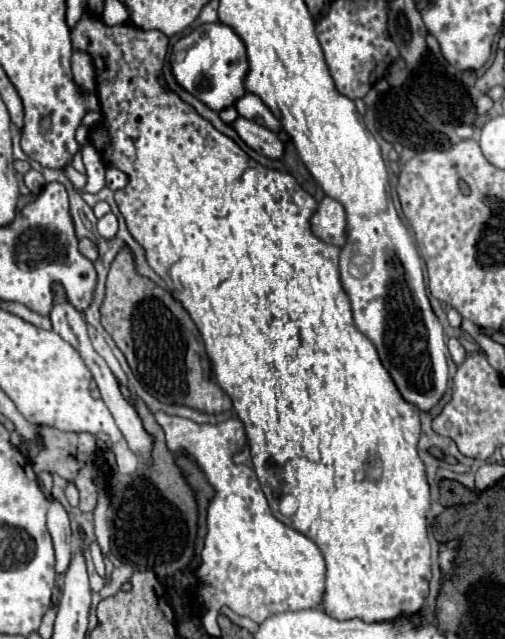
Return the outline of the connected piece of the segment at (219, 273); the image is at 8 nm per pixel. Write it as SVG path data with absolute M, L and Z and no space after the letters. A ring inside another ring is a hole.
M101 21L77 23L77 31L71 31L71 41L75 49L87 51L93 57L97 75L97 95L101 101L101 111L105 113L103 125L91 129L89 141L107 165L113 165L129 175L129 185L121 191L115 191L115 203L127 223L129 233L145 249L151 269L167 283L171 295L183 305L183 309L197 325L217 385L231 397L233 411L245 425L249 449L253 447L253 467L273 515L279 517L285 525L309 537L321 549L327 565L325 593L321 601L323 611L339 621L361 619L365 623L389 621L401 615L419 615L425 607L431 581L431 549L427 537L427 511L431 507L431 497L425 465L417 453L417 441L421 433L419 413L411 403L405 403L405 399L397 395L397 387L391 375L381 365L373 343L369 343L369 339L365 339L365 335L361 335L357 327L353 327L349 299L341 287L337 271L337 259L341 249L317 239L309 227L309 219L317 209L317 201L289 173L267 169L253 161L245 151L239 149L235 141L221 135L207 119L197 115L193 107L183 103L163 85L161 69L165 63L169 39L161 31L143 31L127 23L117 27L105 27ZM287 493L295 495L299 501L299 507L291 517L283 517L277 509L279 497Z

